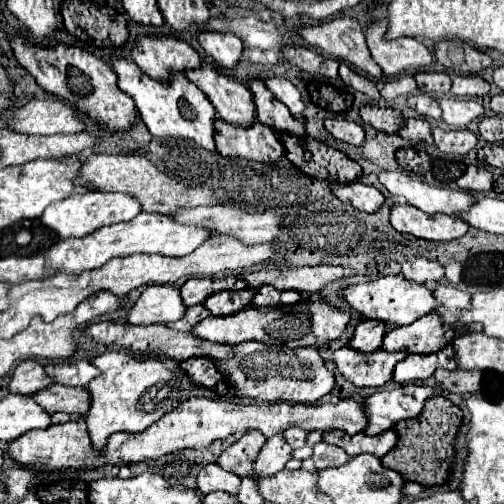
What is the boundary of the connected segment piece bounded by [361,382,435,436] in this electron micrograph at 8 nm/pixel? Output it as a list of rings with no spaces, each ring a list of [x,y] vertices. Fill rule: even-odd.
[[[403,384],[393,390],[383,390],[375,392],[367,398],[361,400],[365,416],[369,420],[369,426],[365,428],[365,434],[375,436],[385,430],[389,430],[393,424],[405,418],[415,418],[423,402],[433,396],[435,392],[429,386],[419,386],[419,384]]]

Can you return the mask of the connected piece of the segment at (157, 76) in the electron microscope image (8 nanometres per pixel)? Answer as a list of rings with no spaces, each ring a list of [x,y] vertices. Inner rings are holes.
[[[139,36],[133,48],[133,60],[147,76],[159,82],[169,82],[171,74],[201,68],[197,50],[171,36]]]

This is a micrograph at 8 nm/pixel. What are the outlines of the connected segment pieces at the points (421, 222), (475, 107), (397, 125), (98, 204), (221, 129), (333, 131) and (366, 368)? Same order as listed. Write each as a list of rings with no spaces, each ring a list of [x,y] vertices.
[[[399,204],[391,210],[391,224],[399,232],[427,240],[455,240],[467,234],[469,224],[449,214],[425,214],[415,206]]]
[[[441,98],[443,122],[451,128],[465,128],[473,120],[481,120],[485,116],[485,108],[477,100],[457,100],[457,98]]]
[[[363,106],[361,108],[361,118],[367,126],[373,126],[375,130],[393,134],[405,126],[405,118],[401,112],[391,110],[391,108],[379,108],[379,106]]]
[[[85,192],[85,194],[73,194],[73,198],[65,198],[61,202],[51,204],[43,216],[41,222],[55,230],[61,238],[81,238],[87,236],[91,232],[95,232],[101,226],[107,224],[115,224],[115,222],[127,222],[131,218],[135,218],[141,212],[141,204],[121,192]]]
[[[217,120],[215,144],[221,156],[251,160],[251,162],[275,162],[285,152],[285,146],[279,140],[279,136],[261,122],[241,128]]]
[[[325,120],[325,128],[327,128],[327,132],[333,138],[337,138],[341,142],[347,142],[347,144],[353,144],[353,146],[363,146],[363,142],[365,142],[365,132],[355,122],[347,122],[347,120]]]
[[[339,348],[333,352],[333,364],[355,386],[383,386],[391,380],[393,368],[407,352],[375,350],[371,354],[357,352],[353,348]]]

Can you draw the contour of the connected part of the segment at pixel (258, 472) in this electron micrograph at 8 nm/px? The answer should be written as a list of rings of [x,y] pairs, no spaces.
[[[281,434],[271,436],[255,458],[255,478],[269,478],[283,470],[285,462],[291,456],[291,446]]]

